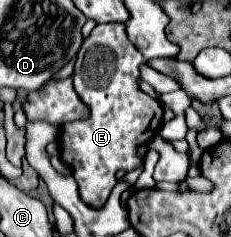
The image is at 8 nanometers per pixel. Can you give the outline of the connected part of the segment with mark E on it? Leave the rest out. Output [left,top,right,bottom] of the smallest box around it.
[59,23,163,207]

